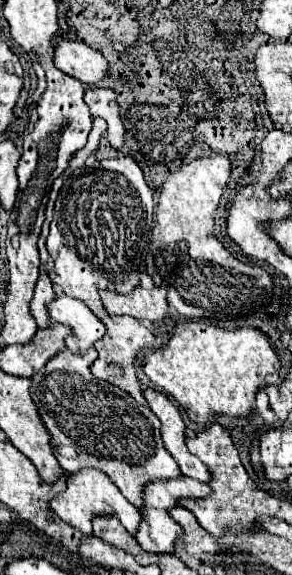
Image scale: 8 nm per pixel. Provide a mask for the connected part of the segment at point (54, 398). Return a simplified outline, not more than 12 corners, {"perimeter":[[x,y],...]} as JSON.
{"perimeter":[[69,349],[31,393],[63,469],[137,509],[183,477],[155,413]]}

